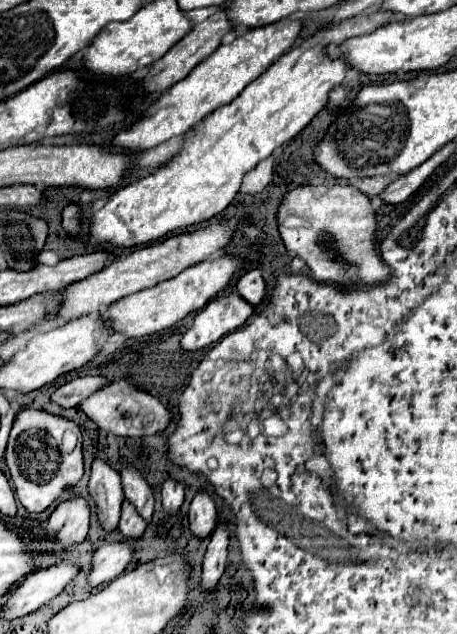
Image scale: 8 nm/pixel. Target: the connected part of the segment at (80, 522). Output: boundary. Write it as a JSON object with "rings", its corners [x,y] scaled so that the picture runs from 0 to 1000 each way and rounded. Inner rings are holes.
{"rings":[[[162,781],[158,787],[127,793],[127,800],[114,806],[101,825],[105,844],[123,844],[136,856],[131,866],[140,869],[153,869],[166,856],[175,856],[193,844],[193,831],[197,797],[179,781]]]}

